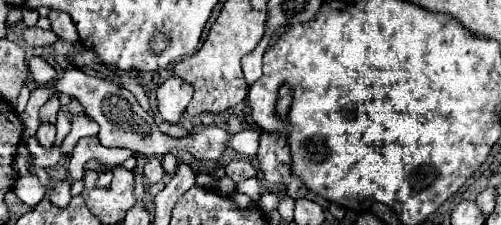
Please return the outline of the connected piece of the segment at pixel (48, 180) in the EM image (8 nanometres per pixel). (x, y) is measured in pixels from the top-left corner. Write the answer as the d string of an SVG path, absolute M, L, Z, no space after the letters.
M39 168L35 174L37 174L39 182L45 186L45 196L47 196L55 206L65 208L65 206L69 204L69 200L71 200L71 194L69 194L71 182L69 182L69 180L53 180L53 178L49 176L49 172L43 170L43 168Z

